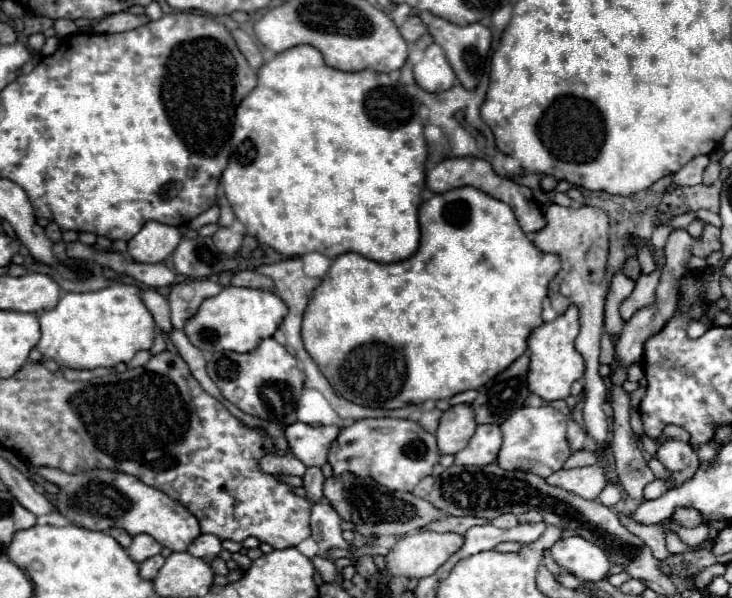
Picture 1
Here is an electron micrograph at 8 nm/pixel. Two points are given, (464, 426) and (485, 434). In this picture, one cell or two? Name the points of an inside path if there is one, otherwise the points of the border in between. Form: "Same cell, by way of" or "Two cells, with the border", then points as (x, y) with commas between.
Two cells, with the border (455, 456), (456, 453), (459, 453), (468, 445), (472, 435), (475, 433), (477, 424)

